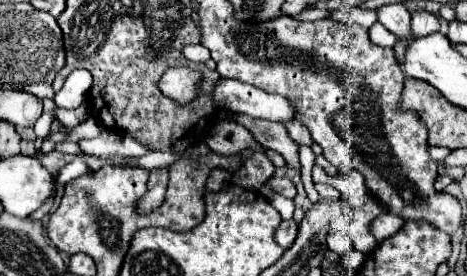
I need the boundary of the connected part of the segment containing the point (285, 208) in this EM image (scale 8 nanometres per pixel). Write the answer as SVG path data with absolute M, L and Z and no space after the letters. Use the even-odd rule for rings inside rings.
M271 196L269 198L269 202L271 202L271 206L281 214L281 218L291 218L293 216L293 210L295 210L295 206L293 206L293 200L287 200L287 198L283 198L283 196Z

